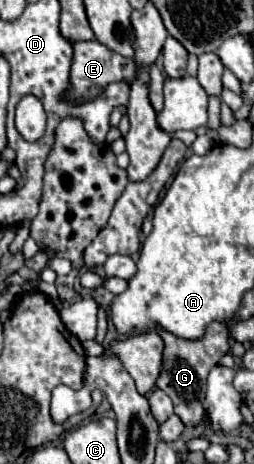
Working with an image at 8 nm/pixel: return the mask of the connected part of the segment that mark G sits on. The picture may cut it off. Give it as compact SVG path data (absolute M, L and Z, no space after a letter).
M213 322L201 340L183 340L161 328L157 328L157 332L165 342L163 372L157 380L157 388L161 388L173 400L175 414L181 418L185 428L193 430L199 424L207 422L207 412L203 410L203 398L205 398L205 390L207 390L205 380L207 380L207 374L211 372L211 368L215 368L219 364L219 358L229 352L227 324Z

